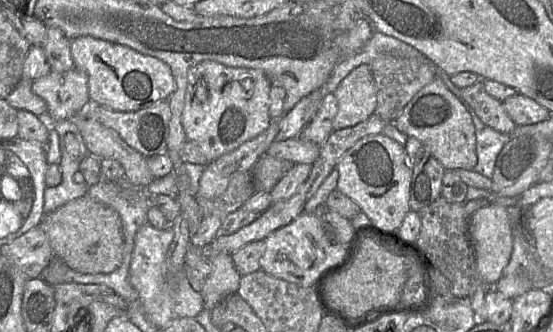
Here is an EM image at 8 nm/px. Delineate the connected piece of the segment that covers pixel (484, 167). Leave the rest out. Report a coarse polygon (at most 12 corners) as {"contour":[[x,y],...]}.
{"contour":[[471,109],[477,164],[492,179],[496,159],[511,135],[485,125]]}

